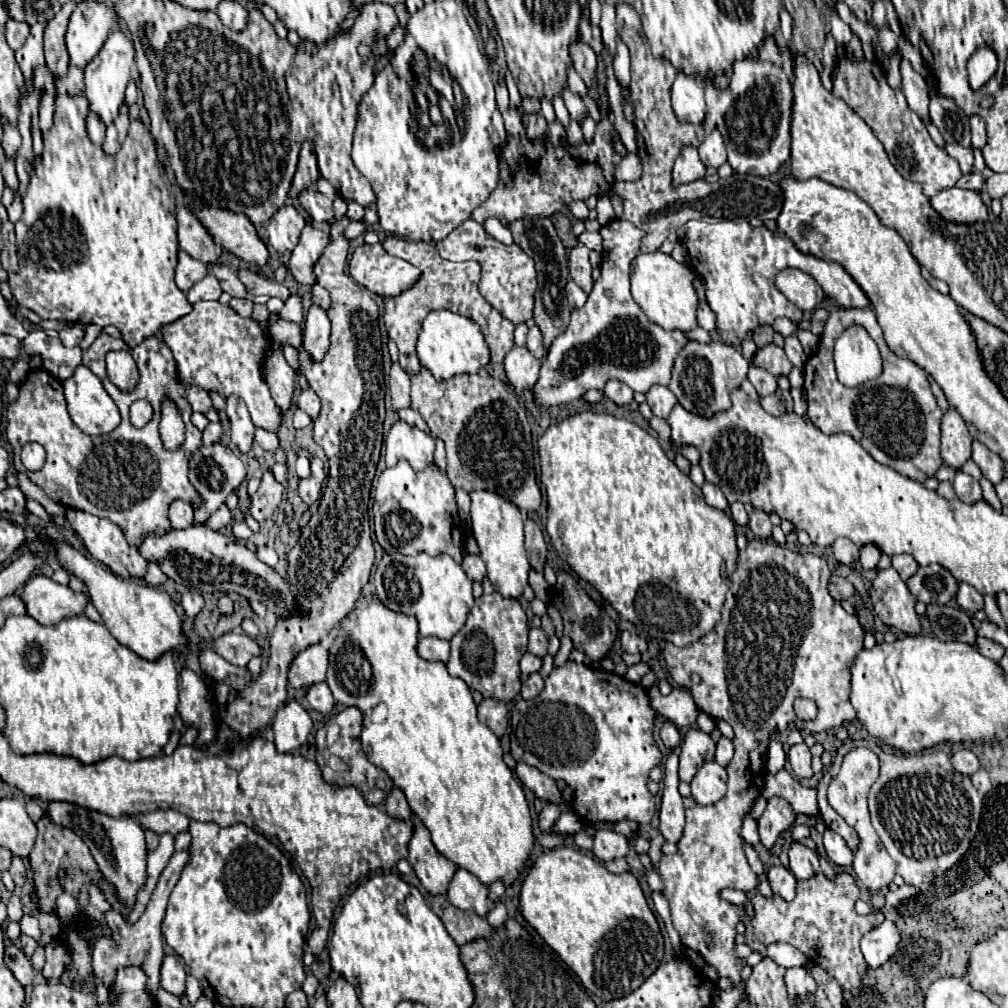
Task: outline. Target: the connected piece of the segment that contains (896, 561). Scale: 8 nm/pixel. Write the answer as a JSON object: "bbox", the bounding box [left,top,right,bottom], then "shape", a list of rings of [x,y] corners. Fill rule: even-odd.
{"bbox":[892,554,918,580],"shape":[[[910,554],[892,556],[892,566],[898,570],[898,574],[900,574],[902,580],[912,578],[912,574],[916,574],[916,570],[918,570],[918,562]]]}

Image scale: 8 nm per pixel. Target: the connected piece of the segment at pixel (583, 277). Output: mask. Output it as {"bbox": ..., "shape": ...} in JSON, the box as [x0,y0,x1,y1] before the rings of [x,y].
{"bbox":[570,246,594,294],"shape":[[[576,246],[570,250],[570,276],[586,294],[590,294],[592,284],[594,284],[592,276],[590,276],[588,252],[590,250],[586,246]]]}

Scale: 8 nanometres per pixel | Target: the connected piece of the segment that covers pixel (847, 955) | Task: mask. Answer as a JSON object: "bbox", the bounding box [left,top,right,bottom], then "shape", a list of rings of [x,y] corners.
{"bbox":[752,874,874,990],"shape":[[[818,874],[810,880],[800,880],[796,888],[796,898],[792,902],[782,900],[780,896],[764,898],[756,894],[752,898],[754,918],[752,928],[758,940],[764,944],[786,942],[802,950],[814,964],[822,966],[830,976],[838,980],[838,984],[846,990],[860,986],[866,962],[860,950],[860,941],[866,932],[874,928],[874,914],[858,916],[854,912],[854,902],[858,900],[860,890],[850,874],[838,874],[834,882],[830,882],[824,874]]]}

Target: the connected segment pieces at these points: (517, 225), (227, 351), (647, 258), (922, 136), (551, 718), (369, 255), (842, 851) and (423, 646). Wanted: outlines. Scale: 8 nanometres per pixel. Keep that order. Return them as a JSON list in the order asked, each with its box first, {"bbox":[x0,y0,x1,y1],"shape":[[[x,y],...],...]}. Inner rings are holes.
[{"bbox":[508,218,570,348],"shape":[[[520,218],[512,224],[508,224],[514,242],[528,254],[534,258],[536,262],[536,272],[538,272],[538,288],[536,288],[536,308],[534,308],[534,322],[536,326],[542,330],[544,336],[544,346],[550,348],[552,340],[562,334],[570,322],[570,306],[564,298],[564,286],[568,282],[568,256],[566,256],[566,248],[560,242],[554,224],[550,222],[550,218]]]},{"bbox":[162,302,282,432],"shape":[[[196,302],[190,314],[166,324],[162,328],[162,336],[174,354],[176,368],[184,384],[214,390],[222,396],[238,394],[246,402],[256,428],[278,432],[282,414],[270,398],[270,390],[262,376],[262,360],[268,350],[268,338],[254,318],[238,316],[228,304]]]},{"bbox":[630,252,698,330],"shape":[[[664,252],[640,254],[632,262],[630,278],[632,278],[632,296],[650,322],[656,322],[664,330],[692,330],[698,326],[696,324],[698,298],[692,286],[694,272],[688,264],[680,264]]]},{"bbox":[832,58,962,198],"shape":[[[840,58],[834,70],[834,88],[832,94],[842,98],[876,134],[876,138],[884,144],[886,154],[894,168],[908,180],[920,182],[924,194],[932,198],[944,188],[952,188],[956,180],[962,176],[962,170],[954,158],[946,154],[946,150],[938,148],[928,130],[924,128],[918,114],[908,110],[908,102],[900,90],[888,86],[884,70],[878,62],[856,60],[856,58]]]},{"bbox":[510,660,662,826],"shape":[[[568,660],[564,666],[552,670],[544,690],[536,698],[518,700],[514,704],[510,722],[512,758],[538,768],[554,780],[564,780],[574,790],[576,806],[572,806],[572,810],[578,820],[590,824],[634,820],[642,826],[652,820],[656,802],[646,784],[650,780],[650,770],[661,763],[662,754],[654,742],[656,714],[650,708],[648,694],[642,686],[626,682],[626,678],[620,678],[614,672],[592,670]]]},{"bbox":[350,244,420,298],"shape":[[[364,244],[352,254],[350,276],[370,292],[390,298],[410,288],[420,276],[420,270],[400,258],[390,256],[382,244]]]},{"bbox":[824,828,852,866],"shape":[[[826,828],[826,832],[824,832],[824,850],[834,864],[838,864],[838,866],[852,864],[852,850],[846,846],[844,838],[830,828]]]},{"bbox":[418,638,450,662],"shape":[[[420,638],[418,640],[418,654],[424,660],[438,660],[438,662],[448,662],[450,656],[450,642],[448,640],[440,640],[440,638]]]}]

